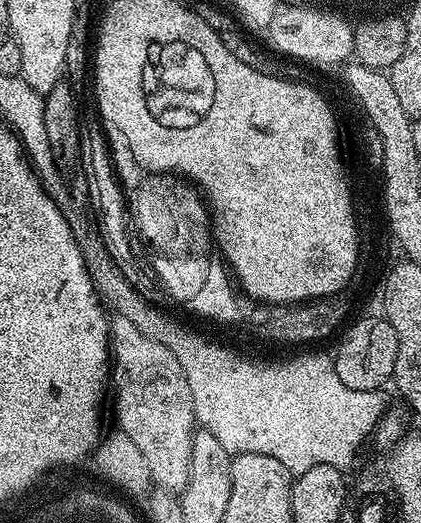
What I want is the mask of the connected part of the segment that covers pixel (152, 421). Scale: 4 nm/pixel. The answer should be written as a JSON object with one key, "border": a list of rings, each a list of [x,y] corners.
{"border":[[[119,316],[110,322],[110,353],[112,355],[112,394],[115,394],[114,410],[118,413],[117,425],[125,434],[132,436],[132,440],[136,443],[136,448],[140,448],[140,453],[144,455],[144,460],[148,460],[151,479],[161,489],[181,492],[186,487],[186,481],[188,480],[188,468],[192,460],[192,440],[196,429],[192,392],[188,392],[188,376],[184,376],[184,368],[180,368],[180,364],[176,361],[176,356],[172,356],[172,352],[168,352],[168,348],[164,348],[164,344],[156,344],[156,340],[150,340],[148,336],[144,336],[144,332],[140,332],[140,328],[136,328],[136,324],[132,324],[132,320]]]}

